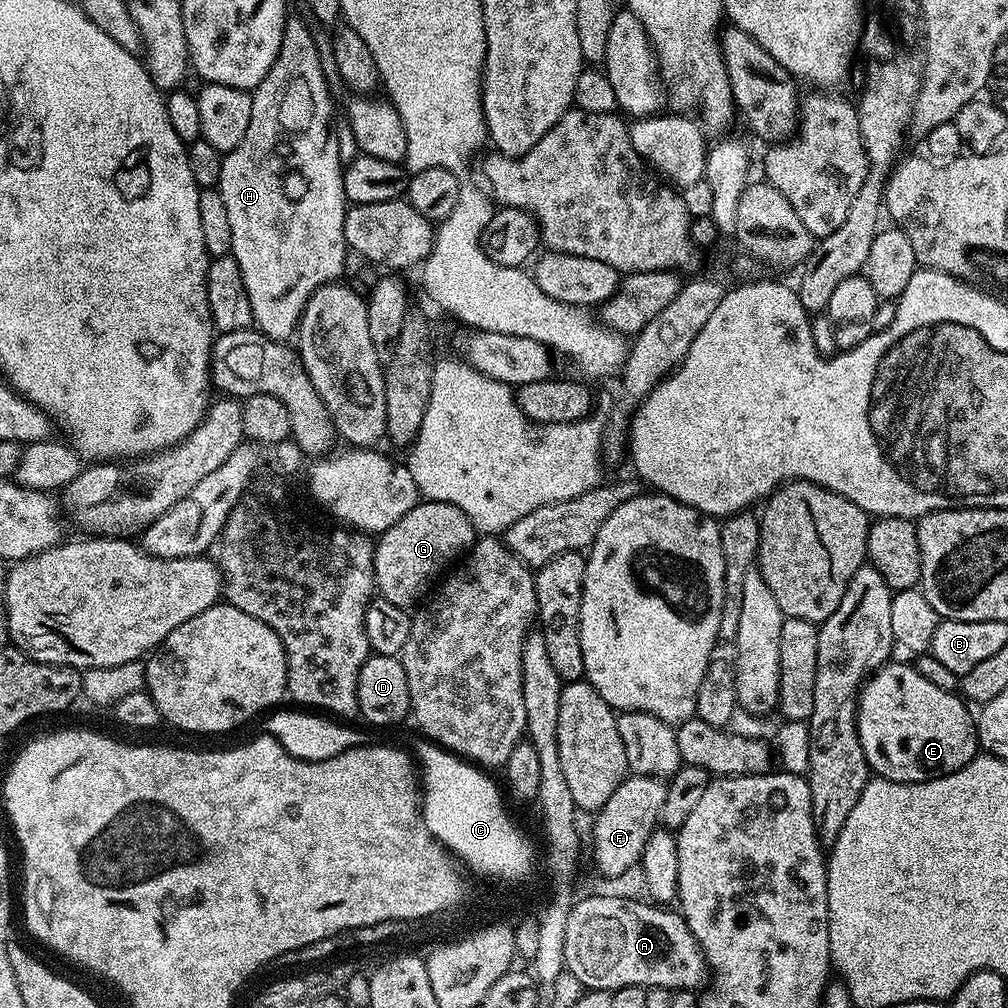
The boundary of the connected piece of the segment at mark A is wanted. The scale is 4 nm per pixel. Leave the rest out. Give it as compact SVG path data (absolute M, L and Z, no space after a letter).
M588 896L585 900L577 899L569 910L569 918L566 921L564 967L567 972L574 974L578 982L586 990L602 990L603 992L616 992L622 986L638 986L639 988L671 988L673 990L696 990L705 983L709 975L708 963L704 961L702 950L686 926L683 916L679 911L669 910L664 906L657 906L652 902L645 902L643 899L631 900L628 896Z

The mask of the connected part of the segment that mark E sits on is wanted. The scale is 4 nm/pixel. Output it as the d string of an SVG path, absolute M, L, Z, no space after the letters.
M896 663L875 669L864 681L856 702L856 729L869 769L877 777L913 784L965 768L978 755L976 725L973 713L968 713L969 705L956 692L942 690L942 686L934 686L934 682L922 678L911 663Z

